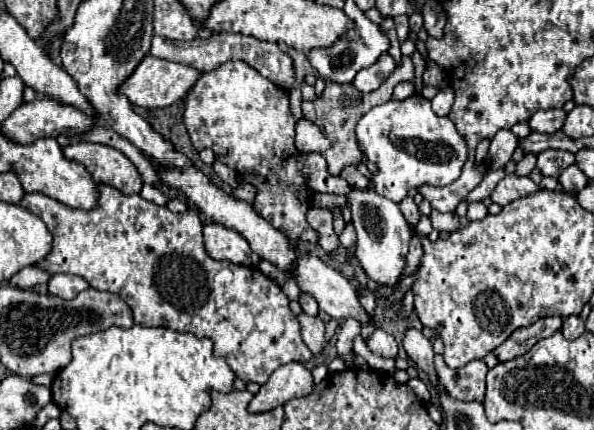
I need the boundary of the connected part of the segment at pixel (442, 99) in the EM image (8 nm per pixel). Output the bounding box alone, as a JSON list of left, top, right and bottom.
[431,86,453,116]

